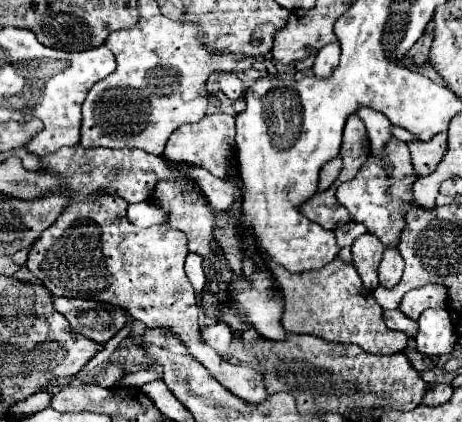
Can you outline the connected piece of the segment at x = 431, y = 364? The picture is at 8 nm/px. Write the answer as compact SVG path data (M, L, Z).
M409 346L403 350L403 354L409 358L409 362L413 364L413 368L415 368L415 370L419 370L419 372L435 368L435 360L437 360L437 358L431 358L431 356L423 356L423 354L415 352L415 350L411 350Z

